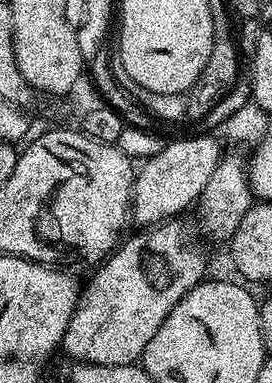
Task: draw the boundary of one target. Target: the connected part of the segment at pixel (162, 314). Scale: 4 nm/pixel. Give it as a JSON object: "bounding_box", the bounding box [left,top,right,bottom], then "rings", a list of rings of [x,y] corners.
{"bounding_box":[60,219,206,365],"rings":[[[185,219],[163,221],[142,228],[134,237],[126,236],[96,266],[97,274],[86,285],[84,282],[61,340],[60,348],[63,353],[65,349],[70,362],[112,365],[140,362],[147,343],[151,343],[155,331],[159,331],[179,299],[206,280],[205,249],[197,245],[194,226],[181,220]]]}

